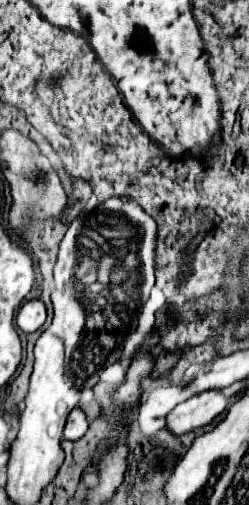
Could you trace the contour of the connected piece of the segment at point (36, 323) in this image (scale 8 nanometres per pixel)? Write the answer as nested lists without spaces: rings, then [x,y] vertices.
[[[39,299],[27,301],[21,305],[19,313],[17,313],[17,325],[23,333],[33,333],[37,329],[41,329],[45,323],[45,305]]]

